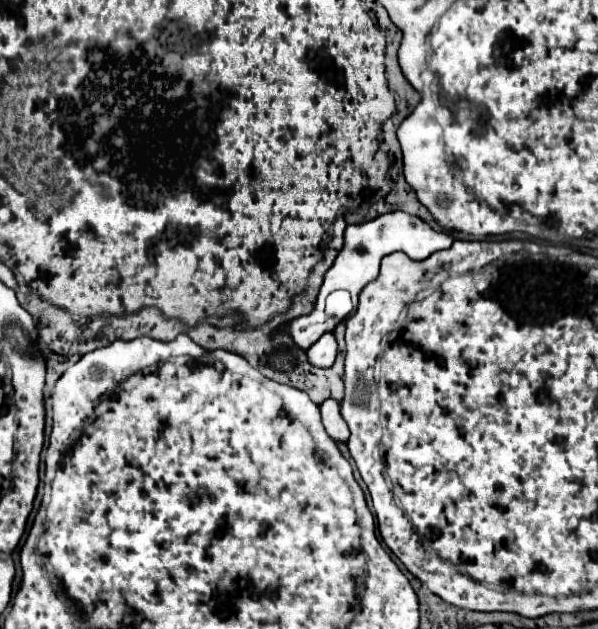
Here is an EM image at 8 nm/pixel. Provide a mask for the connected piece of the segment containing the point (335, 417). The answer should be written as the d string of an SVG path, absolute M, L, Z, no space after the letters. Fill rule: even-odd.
M332 398L324 400L320 404L320 412L322 412L322 424L326 428L326 432L336 440L336 442L346 442L350 432L348 426L344 422L344 418L340 416L340 404Z

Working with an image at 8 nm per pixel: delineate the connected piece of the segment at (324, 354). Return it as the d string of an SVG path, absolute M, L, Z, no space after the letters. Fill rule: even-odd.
M328 332L326 336L322 336L318 342L314 342L306 350L306 356L308 356L308 362L312 366L316 366L316 368L328 368L328 366L334 364L336 352L338 352L338 346L336 346L334 334Z

